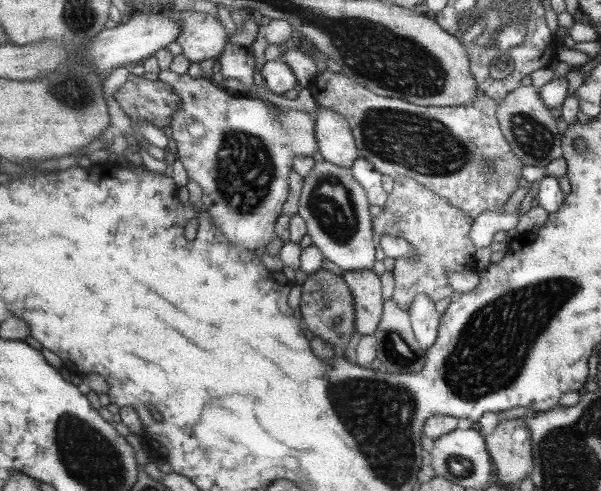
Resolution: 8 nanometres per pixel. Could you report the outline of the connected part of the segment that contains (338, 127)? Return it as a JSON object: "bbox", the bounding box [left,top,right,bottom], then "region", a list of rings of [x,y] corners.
{"bbox":[315,107,358,169],"region":[[[318,107],[315,116],[317,149],[324,161],[350,169],[358,158],[348,121],[340,113]]]}

